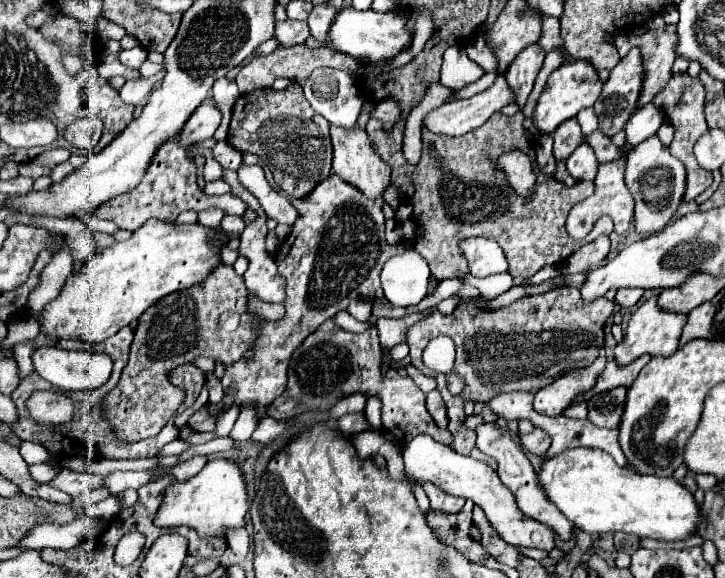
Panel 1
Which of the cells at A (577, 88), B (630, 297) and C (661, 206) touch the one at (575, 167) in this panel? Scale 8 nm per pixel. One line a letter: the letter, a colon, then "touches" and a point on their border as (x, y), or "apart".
A: apart
B: apart
C: apart

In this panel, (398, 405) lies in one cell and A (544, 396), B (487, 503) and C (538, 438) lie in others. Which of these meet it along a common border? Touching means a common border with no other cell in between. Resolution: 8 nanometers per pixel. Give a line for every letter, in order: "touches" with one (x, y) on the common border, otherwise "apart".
A: apart
B: touches (431, 437)
C: apart

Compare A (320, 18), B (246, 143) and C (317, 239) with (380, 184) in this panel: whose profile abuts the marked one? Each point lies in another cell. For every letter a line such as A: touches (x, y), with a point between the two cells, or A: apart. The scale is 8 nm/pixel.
A: apart
B: touches (329, 134)
C: touches (355, 186)

